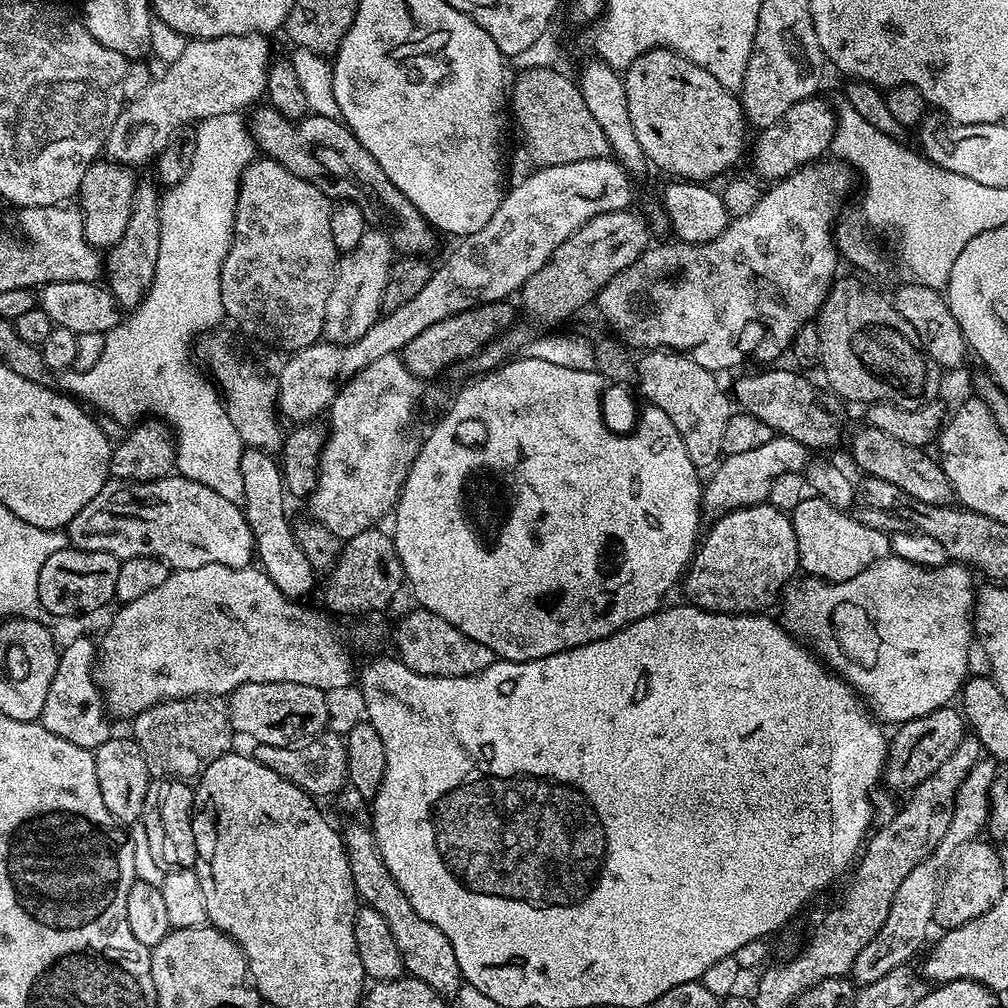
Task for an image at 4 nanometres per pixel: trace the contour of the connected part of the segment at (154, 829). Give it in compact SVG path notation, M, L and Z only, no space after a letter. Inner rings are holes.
M152 778L148 781L142 823L146 826L146 838L150 841L150 855L165 870L196 867L196 843L192 829L191 783L171 778Z

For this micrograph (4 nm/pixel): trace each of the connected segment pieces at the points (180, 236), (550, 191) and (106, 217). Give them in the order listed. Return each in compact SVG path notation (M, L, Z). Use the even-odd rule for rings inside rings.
M239 112L219 114L217 117L201 120L194 135L196 145L194 158L188 163L188 175L182 178L182 182L171 185L160 197L160 237L152 285L135 309L104 333L102 358L98 358L98 362L94 362L94 366L90 366L90 370L85 372L61 372L58 380L61 384L59 387L65 393L81 401L89 400L97 413L105 412L124 424L138 419L139 416L148 416L151 412L165 416L176 427L176 436L180 439L176 448L174 444L175 471L187 480L202 482L202 486L218 490L222 498L239 501L244 494L240 467L246 445L238 430L234 430L234 422L230 422L230 414L226 414L224 401L215 383L199 367L196 369L192 360L194 361L196 332L211 333L215 329L212 327L219 320L225 319L220 267L232 241L240 175L248 164L257 159L258 149L256 141L252 139L249 121Z
M605 158L603 160L587 160L586 162L566 162L558 166L537 167L536 172L529 174L525 180L520 180L516 185L505 191L498 210L494 210L494 218L482 226L474 234L463 237L460 244L438 267L433 271L430 282L422 286L419 294L414 294L410 302L391 309L358 338L349 344L334 344L331 342L317 342L306 346L302 350L291 353L288 360L280 368L278 375L278 412L285 421L312 422L317 419L319 412L327 413L336 398L338 386L357 376L370 362L378 362L378 358L395 356L403 353L406 345L416 338L426 326L434 326L434 322L442 322L442 318L477 308L482 304L492 304L495 300L508 300L515 297L520 289L530 278L530 274L538 274L542 266L590 218L598 218L598 214L607 212L623 212L631 209L632 195L636 188L633 177L629 176L619 160Z
M100 158L88 167L86 174L82 174L78 207L84 216L86 238L97 250L113 248L126 230L126 221L130 218L132 203L136 200L138 183L138 176L132 172L135 171L127 164L117 164L115 160Z

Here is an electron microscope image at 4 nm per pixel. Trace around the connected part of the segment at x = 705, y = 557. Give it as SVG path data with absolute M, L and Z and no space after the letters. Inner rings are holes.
M765 502L736 508L733 512L717 515L713 520L716 521L713 522L712 529L703 533L692 557L692 563L686 569L682 588L688 591L687 599L696 607L705 608L708 612L733 614L756 614L767 609L764 608L767 604L772 604L775 600L777 603L778 597L789 587L800 566L798 538L794 538L791 515L780 512L774 505Z

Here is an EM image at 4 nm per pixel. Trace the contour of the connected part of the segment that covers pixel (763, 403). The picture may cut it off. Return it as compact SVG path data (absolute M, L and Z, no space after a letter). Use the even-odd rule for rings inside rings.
M784 368L756 370L753 376L744 376L736 384L734 400L739 411L762 418L773 433L788 436L809 450L832 448L840 440L840 416L828 405L828 400L799 371L787 372Z

